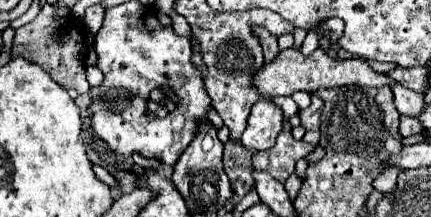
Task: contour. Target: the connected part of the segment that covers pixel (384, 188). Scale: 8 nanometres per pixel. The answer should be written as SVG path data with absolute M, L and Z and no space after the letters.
M390 168L388 172L384 172L382 176L378 176L374 180L374 190L376 192L390 192L392 188L396 188L396 178L398 178L400 170L398 168Z

